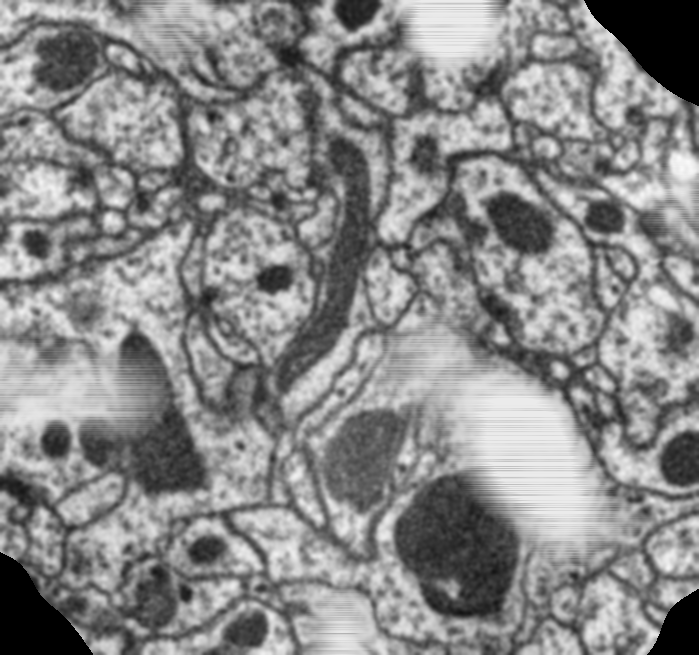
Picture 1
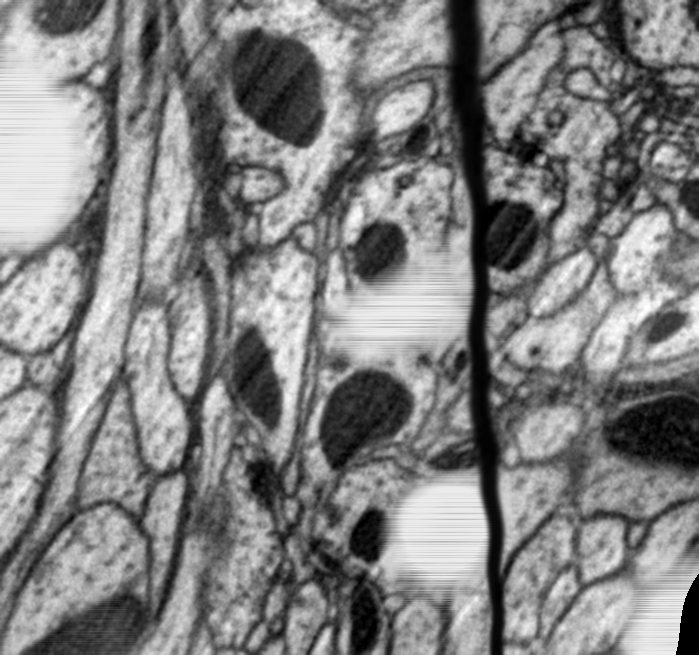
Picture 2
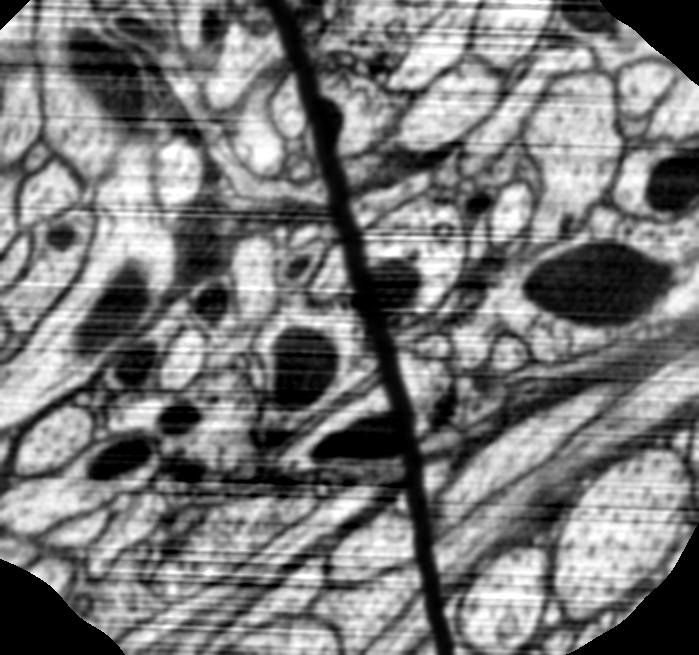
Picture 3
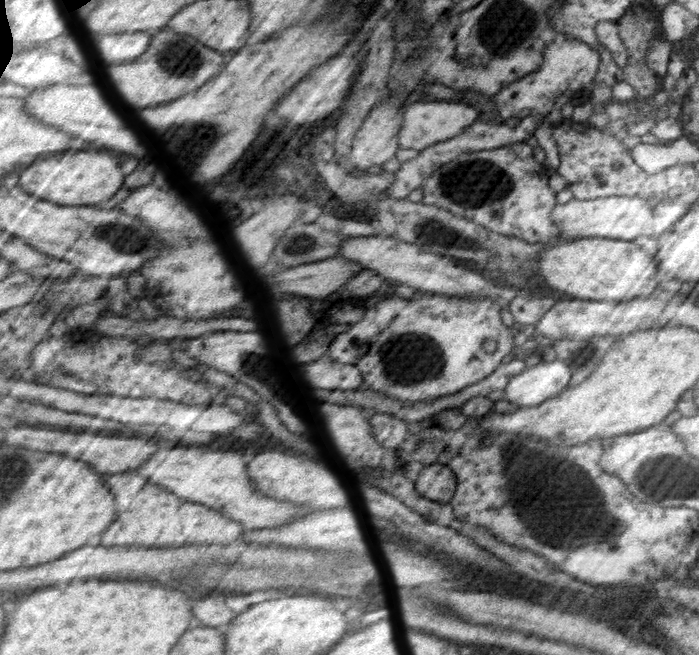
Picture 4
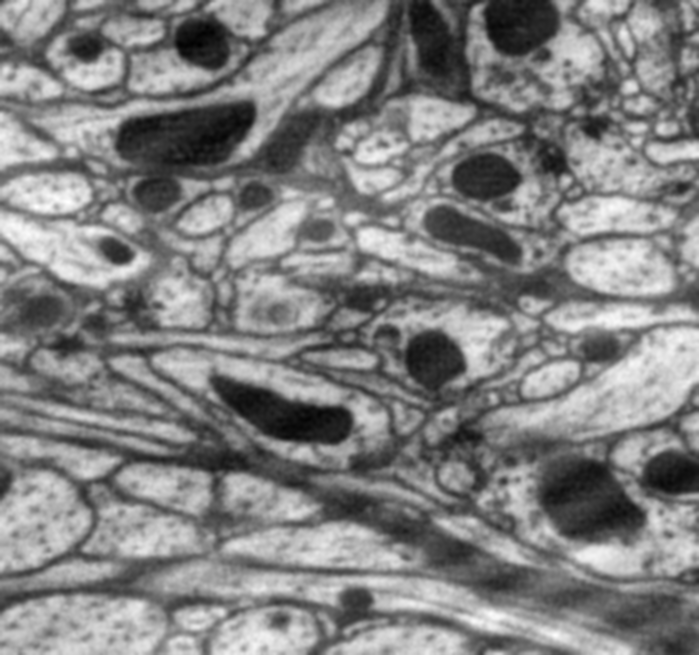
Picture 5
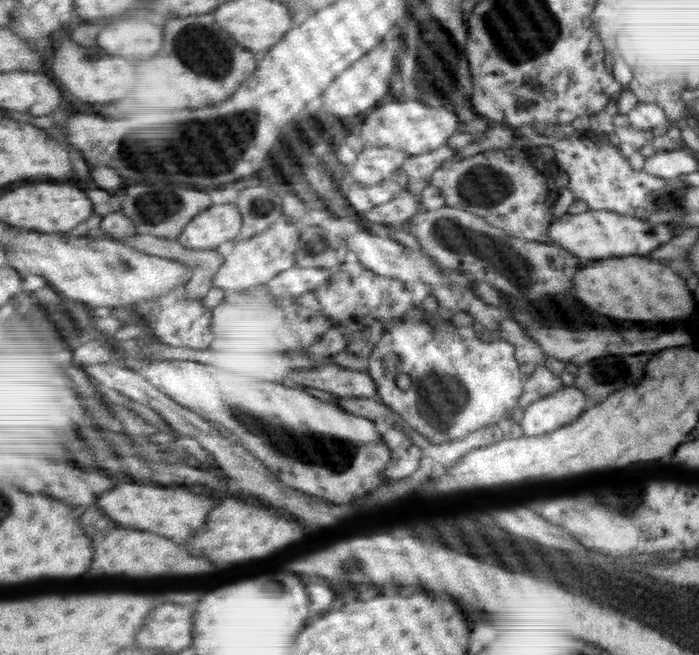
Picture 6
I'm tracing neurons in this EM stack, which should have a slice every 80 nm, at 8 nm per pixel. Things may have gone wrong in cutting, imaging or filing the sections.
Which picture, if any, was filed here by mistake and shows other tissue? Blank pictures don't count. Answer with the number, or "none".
1

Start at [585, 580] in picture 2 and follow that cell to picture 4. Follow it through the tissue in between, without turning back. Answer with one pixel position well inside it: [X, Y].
[223, 23]

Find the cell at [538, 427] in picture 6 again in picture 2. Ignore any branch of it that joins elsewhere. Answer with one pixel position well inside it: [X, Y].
[400, 110]

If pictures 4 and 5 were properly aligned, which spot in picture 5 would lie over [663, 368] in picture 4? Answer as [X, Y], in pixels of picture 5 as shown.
[675, 362]

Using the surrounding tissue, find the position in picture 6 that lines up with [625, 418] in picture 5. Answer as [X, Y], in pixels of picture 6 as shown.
[630, 448]

